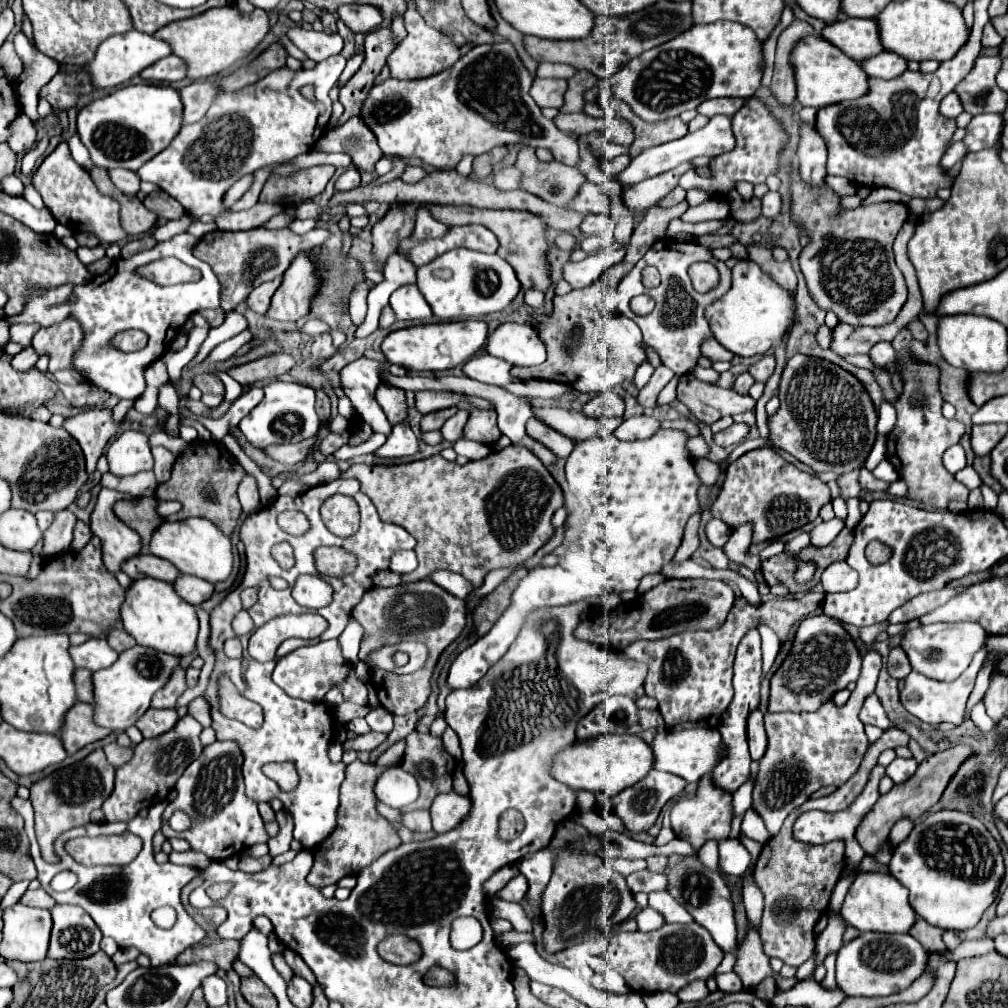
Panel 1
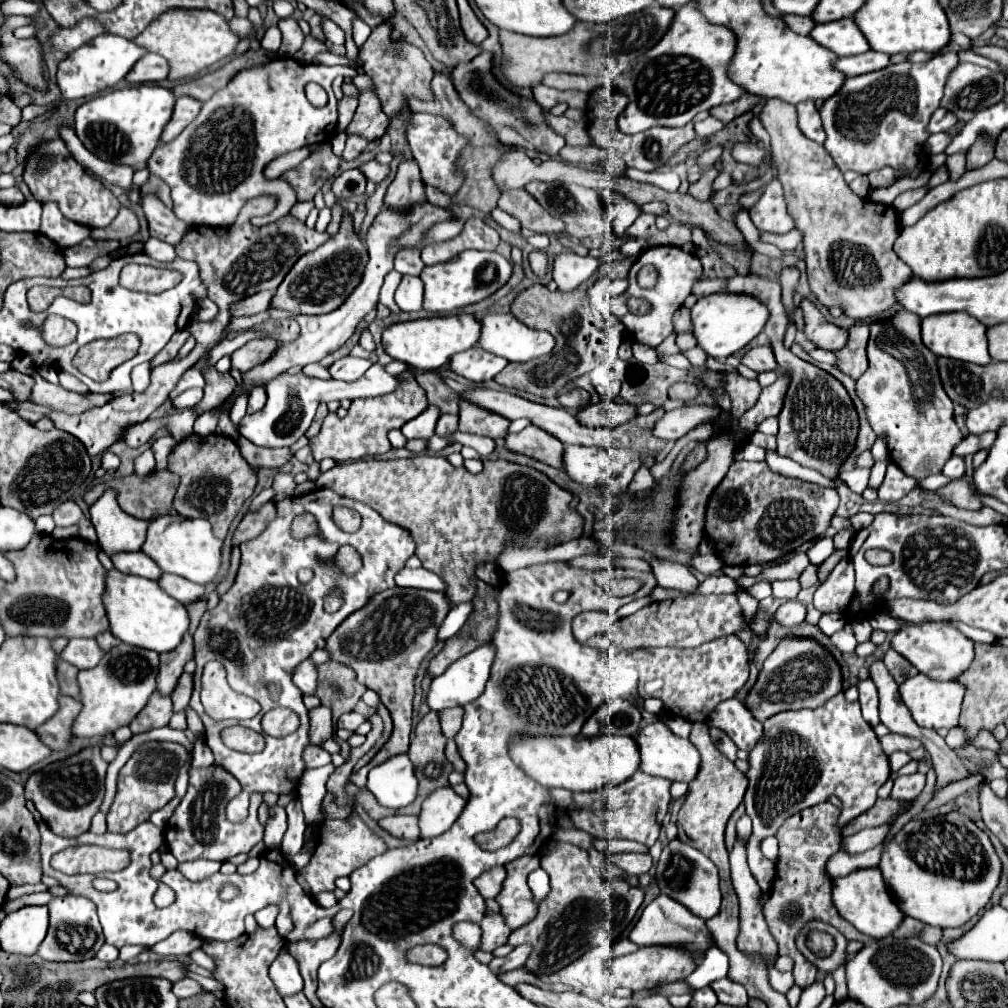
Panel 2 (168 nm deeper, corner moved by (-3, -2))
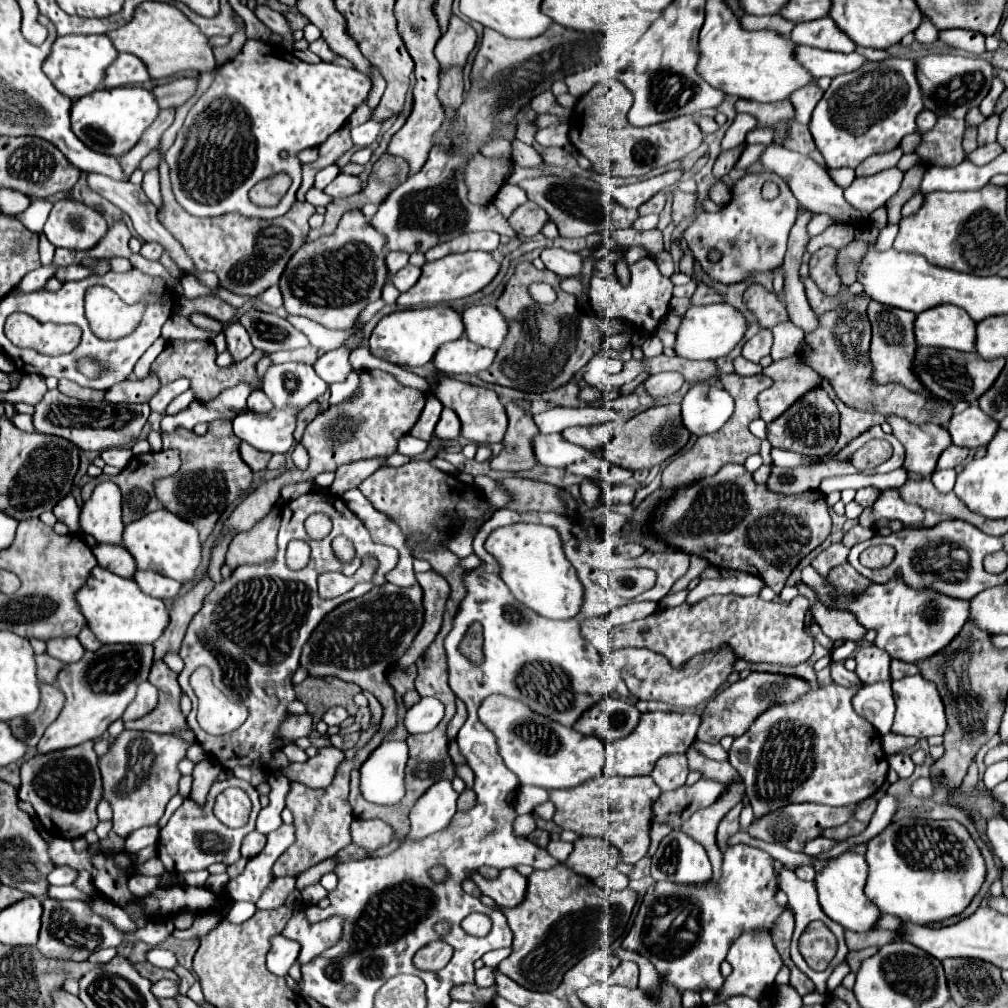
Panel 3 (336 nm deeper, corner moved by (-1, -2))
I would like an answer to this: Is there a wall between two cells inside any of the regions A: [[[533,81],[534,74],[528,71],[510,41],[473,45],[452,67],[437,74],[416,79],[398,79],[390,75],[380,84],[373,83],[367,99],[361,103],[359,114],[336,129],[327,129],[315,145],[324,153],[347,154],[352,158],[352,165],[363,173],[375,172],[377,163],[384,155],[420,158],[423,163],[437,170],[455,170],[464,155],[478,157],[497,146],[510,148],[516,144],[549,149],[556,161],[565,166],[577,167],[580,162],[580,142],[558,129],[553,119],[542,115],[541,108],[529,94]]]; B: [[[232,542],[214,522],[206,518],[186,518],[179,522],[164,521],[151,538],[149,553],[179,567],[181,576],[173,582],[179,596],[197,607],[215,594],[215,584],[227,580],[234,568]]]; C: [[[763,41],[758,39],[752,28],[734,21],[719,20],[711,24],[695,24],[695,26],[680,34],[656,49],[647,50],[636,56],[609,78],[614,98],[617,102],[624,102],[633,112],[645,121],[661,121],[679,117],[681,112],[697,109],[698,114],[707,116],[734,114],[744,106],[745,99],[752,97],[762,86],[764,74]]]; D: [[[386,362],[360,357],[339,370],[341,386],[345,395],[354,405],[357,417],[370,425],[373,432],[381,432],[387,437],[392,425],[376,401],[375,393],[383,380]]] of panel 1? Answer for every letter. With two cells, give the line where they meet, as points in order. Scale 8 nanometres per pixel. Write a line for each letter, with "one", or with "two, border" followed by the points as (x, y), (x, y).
A: two, border (358, 115), (374, 135), (379, 149), (384, 154)
B: two, border (181, 575), (196, 575), (214, 584)
C: two, border (744, 99), (736, 96), (711, 97), (705, 99), (697, 108)
D: one

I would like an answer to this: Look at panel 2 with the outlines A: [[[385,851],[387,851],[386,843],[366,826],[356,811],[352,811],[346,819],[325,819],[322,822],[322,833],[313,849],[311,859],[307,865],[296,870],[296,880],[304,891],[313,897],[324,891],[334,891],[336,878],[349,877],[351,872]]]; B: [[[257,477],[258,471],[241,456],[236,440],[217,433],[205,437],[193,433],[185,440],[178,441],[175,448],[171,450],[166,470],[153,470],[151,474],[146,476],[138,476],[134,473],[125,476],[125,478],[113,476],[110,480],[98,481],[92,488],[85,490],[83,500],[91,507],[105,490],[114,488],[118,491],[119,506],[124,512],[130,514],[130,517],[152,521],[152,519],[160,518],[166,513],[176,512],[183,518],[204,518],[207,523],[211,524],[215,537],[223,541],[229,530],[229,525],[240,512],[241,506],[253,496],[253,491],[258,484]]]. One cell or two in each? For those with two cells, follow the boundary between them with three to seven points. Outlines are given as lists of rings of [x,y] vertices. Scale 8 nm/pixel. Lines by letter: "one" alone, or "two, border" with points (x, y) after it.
A: one
B: two, border (167, 469), (179, 476), (179, 483), (172, 502), (173, 511)

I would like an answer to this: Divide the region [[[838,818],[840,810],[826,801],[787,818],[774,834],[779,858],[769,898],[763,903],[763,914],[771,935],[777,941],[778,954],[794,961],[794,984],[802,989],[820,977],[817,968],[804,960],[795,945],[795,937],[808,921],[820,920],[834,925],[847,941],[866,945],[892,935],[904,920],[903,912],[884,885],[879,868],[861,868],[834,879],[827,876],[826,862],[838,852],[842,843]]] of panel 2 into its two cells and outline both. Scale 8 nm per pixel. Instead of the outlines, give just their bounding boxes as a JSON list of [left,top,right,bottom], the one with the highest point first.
[[763,801,875,989],[831,867,904,940]]

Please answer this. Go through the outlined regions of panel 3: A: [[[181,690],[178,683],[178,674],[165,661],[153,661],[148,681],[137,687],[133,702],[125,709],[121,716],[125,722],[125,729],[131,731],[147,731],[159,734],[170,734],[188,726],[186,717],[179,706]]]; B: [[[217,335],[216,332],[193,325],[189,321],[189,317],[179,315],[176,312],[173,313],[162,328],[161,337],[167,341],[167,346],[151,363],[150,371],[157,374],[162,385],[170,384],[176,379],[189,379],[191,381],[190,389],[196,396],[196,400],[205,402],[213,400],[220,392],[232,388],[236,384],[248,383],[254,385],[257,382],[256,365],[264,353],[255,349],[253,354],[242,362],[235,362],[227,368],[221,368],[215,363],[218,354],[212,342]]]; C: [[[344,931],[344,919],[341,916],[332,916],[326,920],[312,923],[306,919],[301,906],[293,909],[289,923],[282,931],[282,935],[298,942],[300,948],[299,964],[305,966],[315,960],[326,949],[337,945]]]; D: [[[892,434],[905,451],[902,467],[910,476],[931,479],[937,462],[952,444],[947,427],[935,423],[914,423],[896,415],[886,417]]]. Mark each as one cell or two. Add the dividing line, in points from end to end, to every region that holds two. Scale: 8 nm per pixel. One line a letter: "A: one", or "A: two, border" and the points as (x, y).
A: two, border (148, 681), (158, 691), (156, 706), (138, 719), (125, 722)
B: two, border (211, 341), (174, 339), (167, 343)
C: one
D: one

